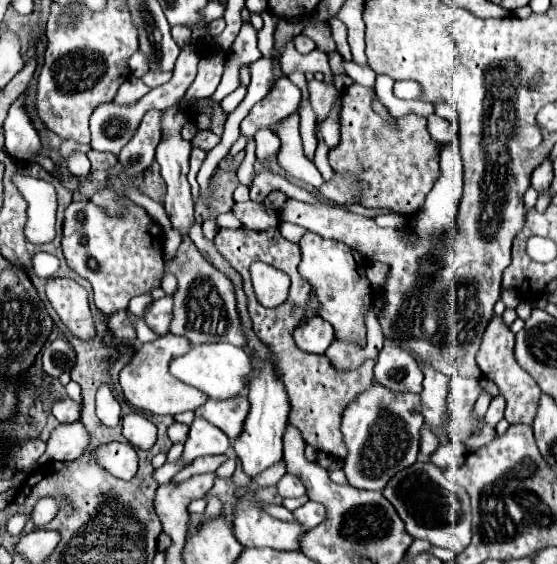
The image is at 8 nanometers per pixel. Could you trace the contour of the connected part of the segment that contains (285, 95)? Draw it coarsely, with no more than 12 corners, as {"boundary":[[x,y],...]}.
{"boundary":[[288,77],[258,101],[240,125],[231,158],[254,139],[258,129],[274,129],[294,113],[302,99]]}

